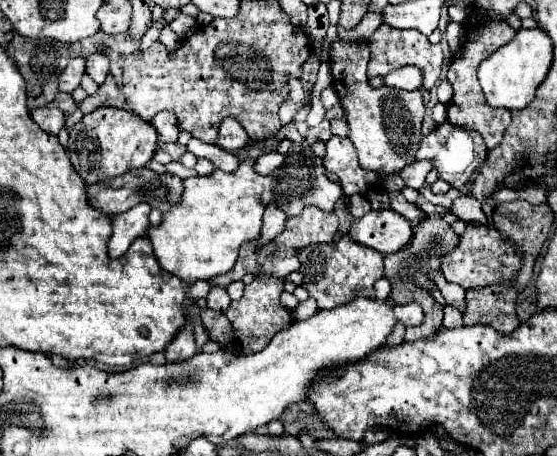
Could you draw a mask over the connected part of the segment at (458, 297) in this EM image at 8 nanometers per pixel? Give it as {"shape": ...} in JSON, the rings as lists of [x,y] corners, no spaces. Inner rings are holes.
{"shape":[[[431,272],[429,278],[431,278],[431,280],[437,284],[437,288],[443,292],[443,298],[447,300],[447,304],[459,308],[461,312],[465,310],[465,290],[463,290],[463,288],[455,286],[455,284],[447,284],[447,282],[443,280],[441,272]]]}

